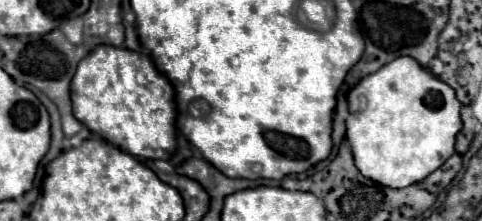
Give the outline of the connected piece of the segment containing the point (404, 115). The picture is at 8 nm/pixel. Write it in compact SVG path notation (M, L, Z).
M398 57L380 67L376 73L360 79L360 83L348 93L348 111L350 115L346 119L346 140L352 147L354 163L364 177L384 187L404 189L412 183L418 183L442 167L446 159L456 153L454 143L462 129L460 101L456 99L456 91L434 77L412 57Z

